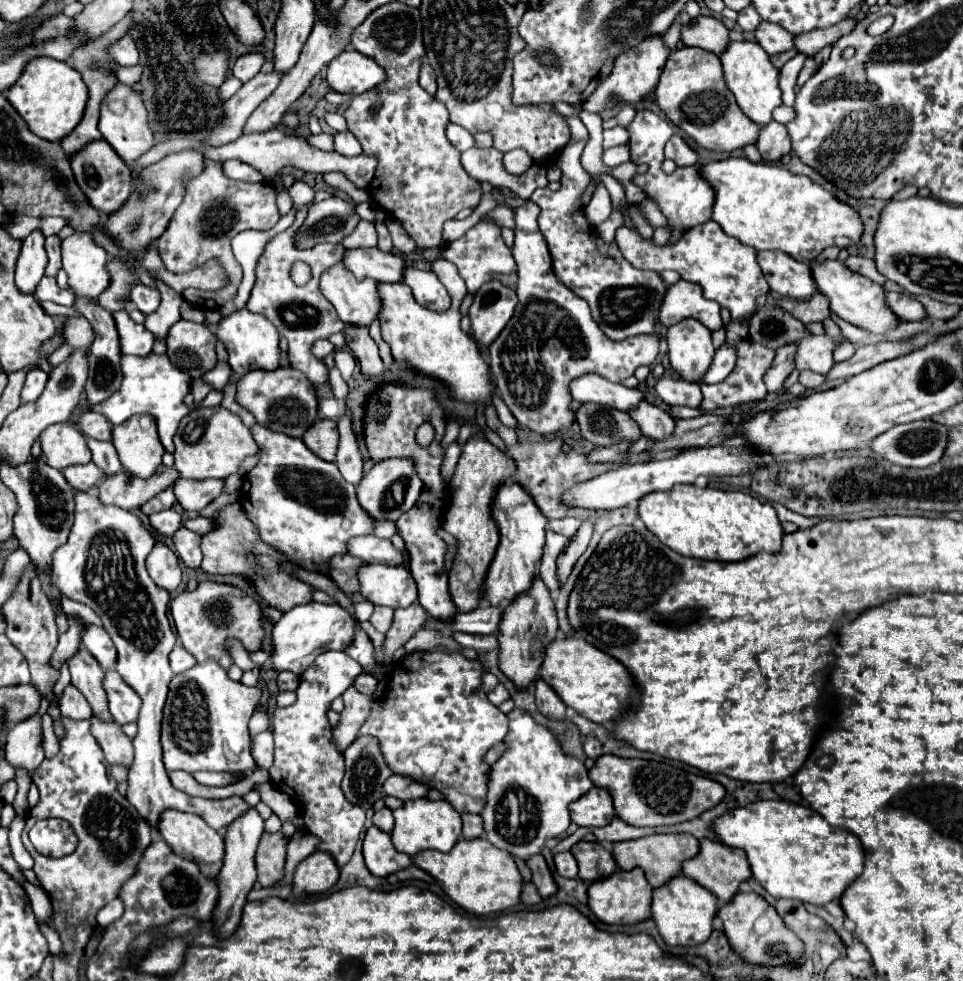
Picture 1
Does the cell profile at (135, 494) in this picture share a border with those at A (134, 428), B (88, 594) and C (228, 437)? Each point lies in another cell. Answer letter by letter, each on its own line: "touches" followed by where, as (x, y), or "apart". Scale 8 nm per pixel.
A: touches (140, 477)
B: touches (110, 504)
C: touches (176, 470)

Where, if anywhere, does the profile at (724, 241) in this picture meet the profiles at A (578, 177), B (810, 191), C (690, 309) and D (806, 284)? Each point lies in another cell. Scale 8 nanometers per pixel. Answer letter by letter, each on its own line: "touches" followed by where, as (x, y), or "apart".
A: touches (631, 263)
B: touches (732, 235)
C: touches (702, 291)
D: touches (762, 272)

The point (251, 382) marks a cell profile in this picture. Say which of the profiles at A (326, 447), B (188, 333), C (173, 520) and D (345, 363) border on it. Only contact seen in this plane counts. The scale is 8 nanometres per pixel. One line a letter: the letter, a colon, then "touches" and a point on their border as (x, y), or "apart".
A: touches (308, 427)
B: apart
C: apart
D: apart

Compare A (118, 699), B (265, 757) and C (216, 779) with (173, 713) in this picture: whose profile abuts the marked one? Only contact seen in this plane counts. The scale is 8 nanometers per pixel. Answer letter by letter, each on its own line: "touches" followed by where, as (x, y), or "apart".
A: apart
B: touches (251, 753)
C: touches (219, 772)

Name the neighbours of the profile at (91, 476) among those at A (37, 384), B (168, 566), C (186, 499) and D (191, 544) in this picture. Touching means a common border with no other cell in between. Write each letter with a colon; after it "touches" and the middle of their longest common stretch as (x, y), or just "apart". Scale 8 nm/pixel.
A: apart
B: apart
C: apart
D: apart

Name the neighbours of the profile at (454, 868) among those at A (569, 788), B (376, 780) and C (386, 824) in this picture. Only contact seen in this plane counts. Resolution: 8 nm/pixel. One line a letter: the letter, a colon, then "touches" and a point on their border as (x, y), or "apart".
A: touches (495, 845)
B: apart
C: apart

